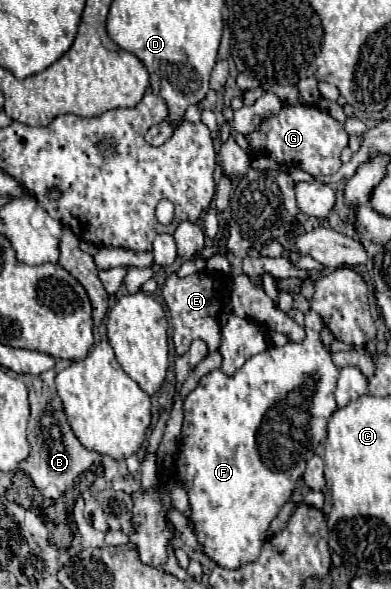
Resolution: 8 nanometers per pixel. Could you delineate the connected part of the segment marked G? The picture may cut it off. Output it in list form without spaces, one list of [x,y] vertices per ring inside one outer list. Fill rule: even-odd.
[[[285,104],[281,108],[279,116],[265,120],[259,130],[249,134],[249,140],[251,140],[251,154],[259,156],[257,160],[251,162],[251,168],[257,168],[257,170],[289,170],[289,166],[297,166],[297,168],[309,172],[311,176],[331,176],[341,168],[339,154],[347,146],[347,132],[345,132],[343,124],[339,124],[337,120],[333,120],[329,114],[321,112],[315,106],[287,106]]]

